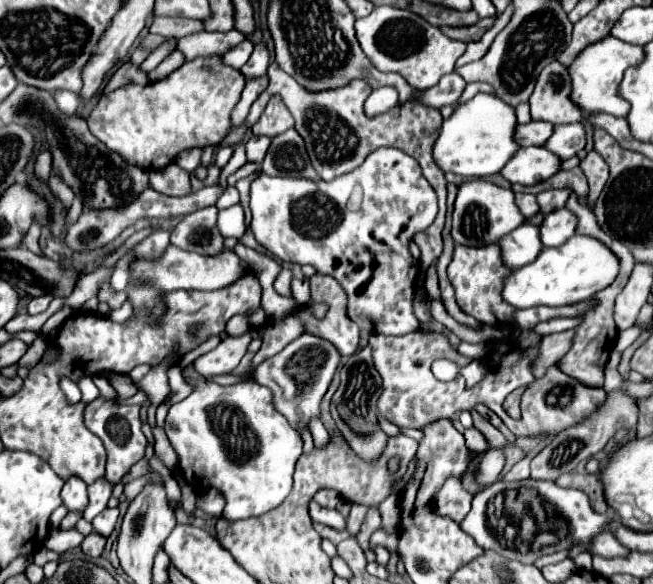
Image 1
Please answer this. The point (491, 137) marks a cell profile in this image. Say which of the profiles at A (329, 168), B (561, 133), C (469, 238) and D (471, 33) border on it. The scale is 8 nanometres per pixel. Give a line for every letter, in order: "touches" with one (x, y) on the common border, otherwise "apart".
A: touches (433, 148)
B: apart
C: touches (476, 177)
D: apart

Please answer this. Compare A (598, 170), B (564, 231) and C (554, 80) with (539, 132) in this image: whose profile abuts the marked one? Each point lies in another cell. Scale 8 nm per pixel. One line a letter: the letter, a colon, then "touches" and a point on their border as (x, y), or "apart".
A: apart
B: apart
C: touches (544, 120)

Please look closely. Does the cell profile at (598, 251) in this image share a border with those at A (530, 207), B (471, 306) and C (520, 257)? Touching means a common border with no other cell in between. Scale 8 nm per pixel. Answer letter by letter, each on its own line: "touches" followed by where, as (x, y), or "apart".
A: apart
B: touches (502, 291)
C: touches (532, 261)

